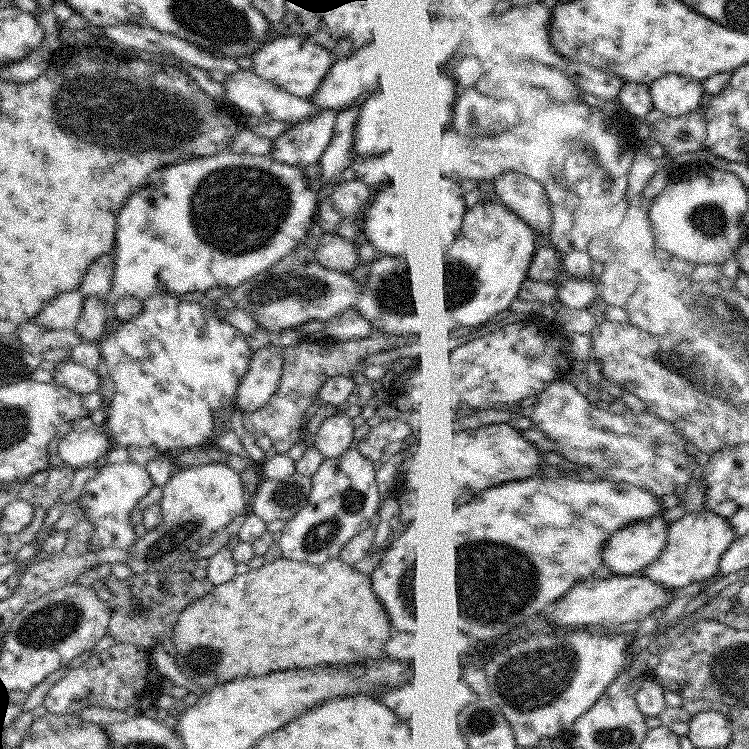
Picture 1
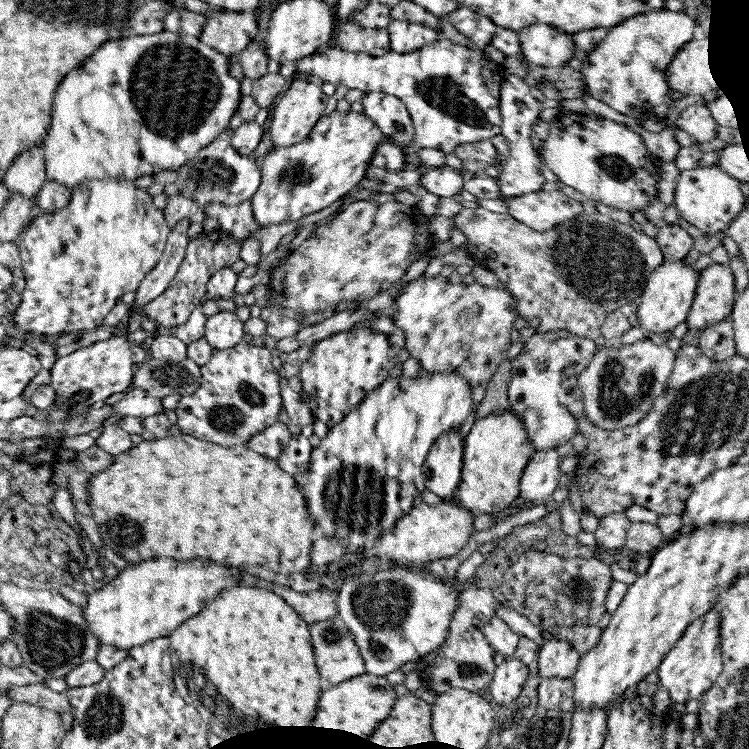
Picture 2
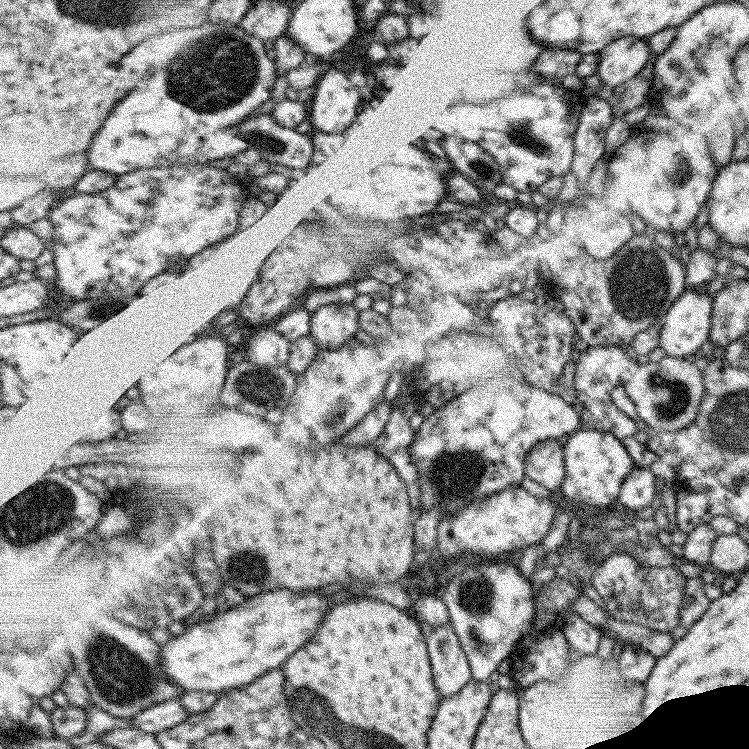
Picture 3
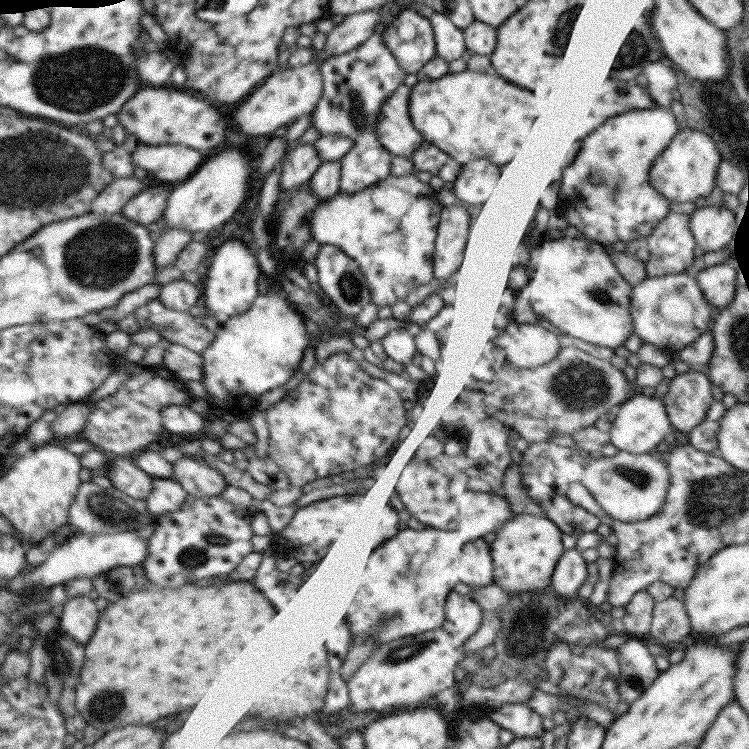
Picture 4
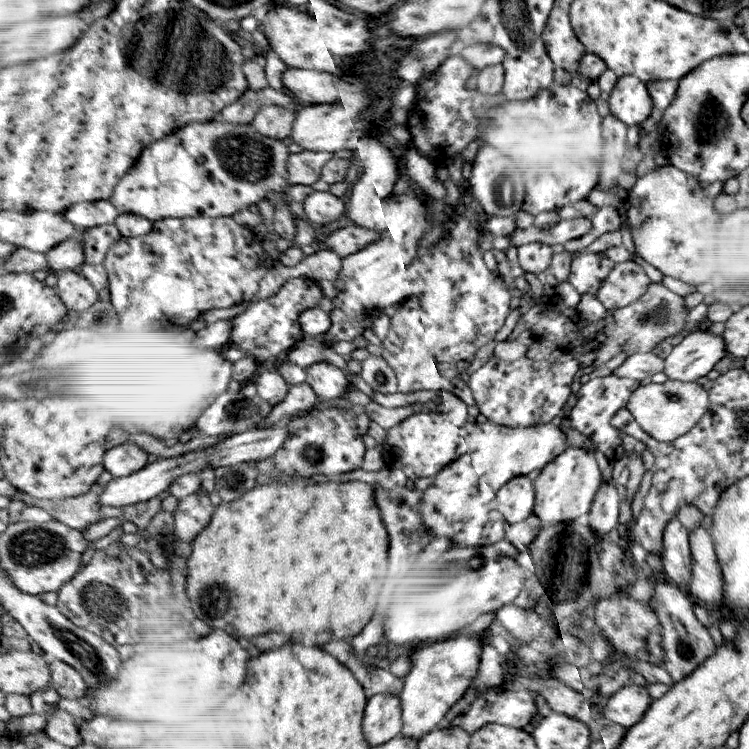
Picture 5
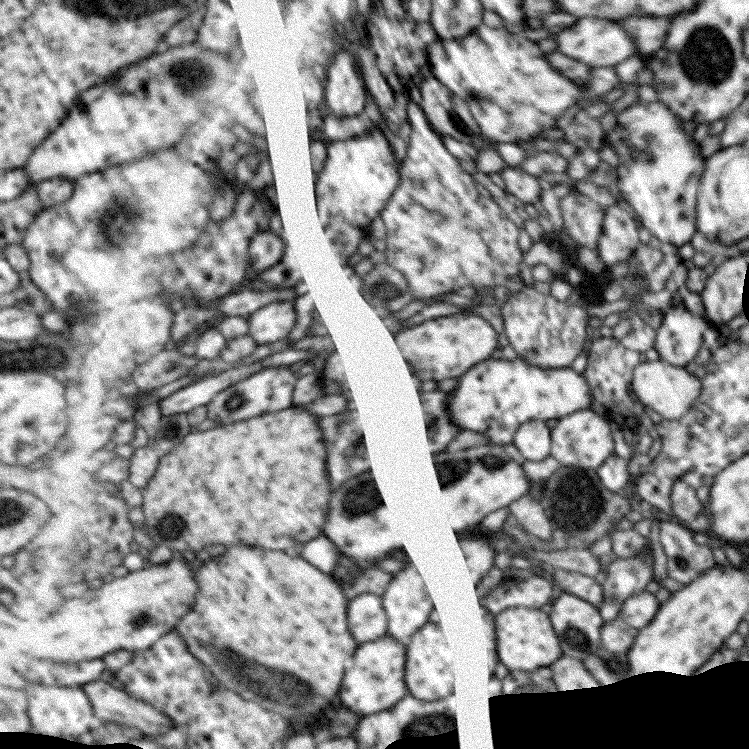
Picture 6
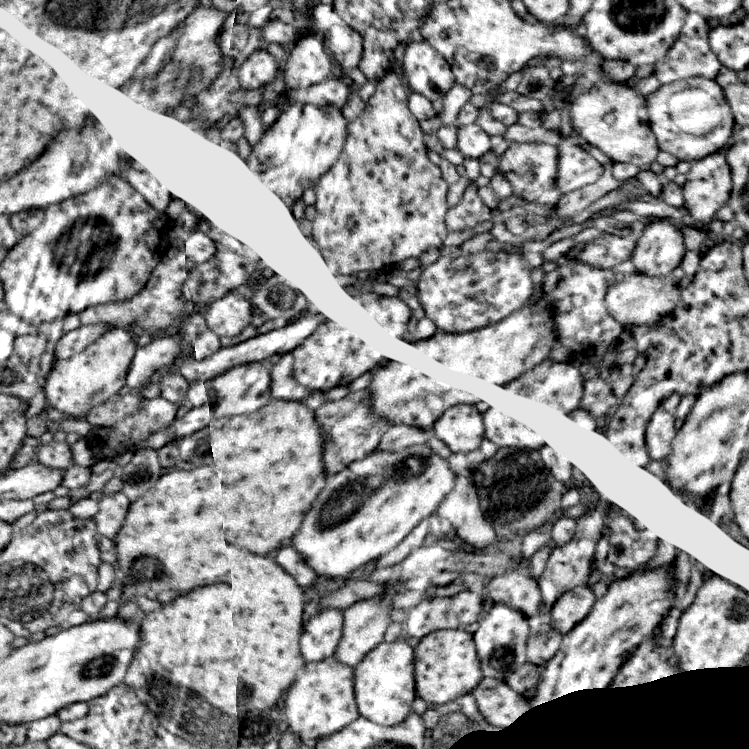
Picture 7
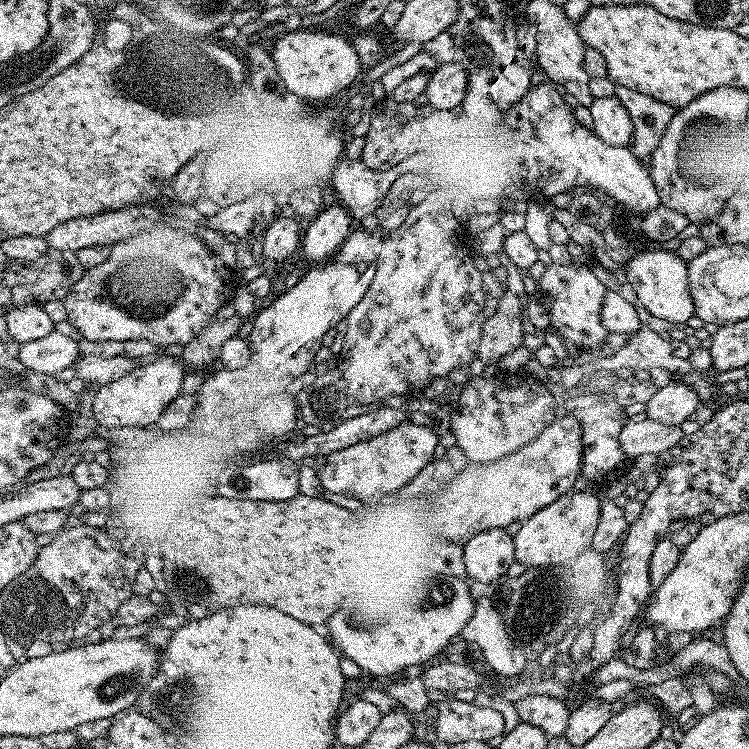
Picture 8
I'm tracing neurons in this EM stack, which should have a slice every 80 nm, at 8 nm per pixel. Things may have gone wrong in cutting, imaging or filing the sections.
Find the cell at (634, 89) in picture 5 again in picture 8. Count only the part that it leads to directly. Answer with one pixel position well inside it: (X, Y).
(612, 123)

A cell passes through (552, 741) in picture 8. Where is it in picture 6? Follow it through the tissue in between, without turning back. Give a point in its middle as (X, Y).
(616, 638)

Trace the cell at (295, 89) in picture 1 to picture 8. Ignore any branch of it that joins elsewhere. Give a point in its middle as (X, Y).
(320, 67)

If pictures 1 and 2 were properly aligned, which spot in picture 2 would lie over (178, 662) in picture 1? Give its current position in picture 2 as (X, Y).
(90, 533)

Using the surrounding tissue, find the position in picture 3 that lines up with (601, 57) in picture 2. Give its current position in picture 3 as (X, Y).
(674, 52)

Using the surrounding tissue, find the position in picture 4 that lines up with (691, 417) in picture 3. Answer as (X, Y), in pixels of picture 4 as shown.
(655, 504)

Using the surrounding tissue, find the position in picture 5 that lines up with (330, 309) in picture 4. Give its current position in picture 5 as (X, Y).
(474, 206)

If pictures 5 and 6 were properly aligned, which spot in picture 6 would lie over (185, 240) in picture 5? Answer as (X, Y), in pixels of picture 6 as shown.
(111, 198)

